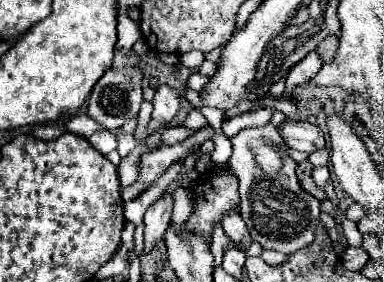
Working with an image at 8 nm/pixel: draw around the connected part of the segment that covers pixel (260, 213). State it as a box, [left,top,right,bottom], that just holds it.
[228,123,320,255]

